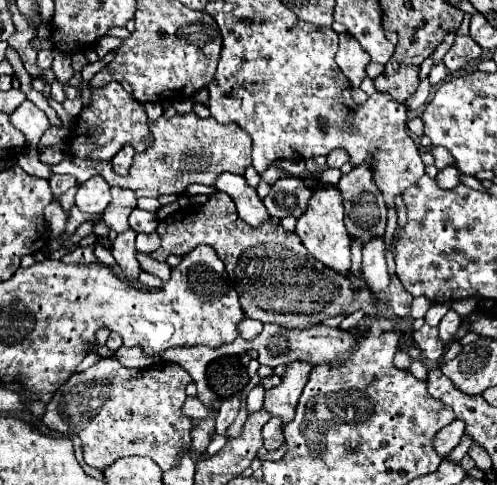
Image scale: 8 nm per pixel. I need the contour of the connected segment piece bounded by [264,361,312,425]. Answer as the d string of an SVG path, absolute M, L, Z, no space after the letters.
M302 361L288 363L288 371L282 377L282 383L274 389L266 391L264 399L264 409L272 417L282 417L282 425L288 425L294 419L294 409L298 403L298 397L308 381L310 375L310 365Z

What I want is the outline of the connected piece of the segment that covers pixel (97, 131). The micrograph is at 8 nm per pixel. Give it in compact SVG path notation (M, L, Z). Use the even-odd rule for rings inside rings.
M112 81L106 87L92 89L90 103L72 125L68 149L74 157L94 161L110 161L124 145L132 145L136 153L142 153L150 147L153 140L146 119L148 117L144 105L138 103L118 81Z

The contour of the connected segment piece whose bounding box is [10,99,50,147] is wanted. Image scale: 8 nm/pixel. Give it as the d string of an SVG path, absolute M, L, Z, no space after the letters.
M26 99L16 111L10 115L10 121L16 129L20 129L26 135L26 141L30 147L36 147L42 133L48 129L48 117L42 109L38 109L30 99Z

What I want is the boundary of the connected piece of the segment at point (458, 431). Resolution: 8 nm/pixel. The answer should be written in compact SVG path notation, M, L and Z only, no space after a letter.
M452 421L450 425L446 425L444 429L440 429L432 441L434 445L434 451L440 455L440 457L446 457L462 439L464 435L464 423L462 421Z

